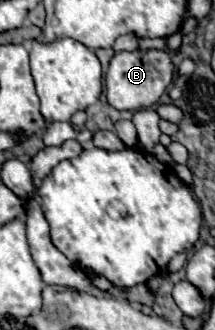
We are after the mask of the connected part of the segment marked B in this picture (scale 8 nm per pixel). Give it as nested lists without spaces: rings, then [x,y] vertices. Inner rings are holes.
[[[134,50],[134,52],[116,52],[110,60],[106,72],[106,98],[116,110],[144,110],[152,108],[166,88],[174,80],[174,62],[168,50]]]

